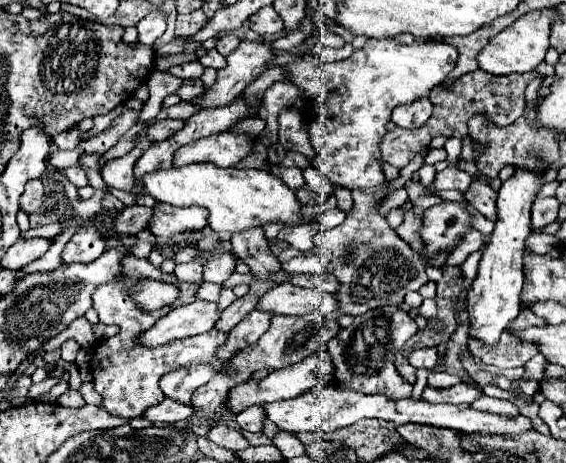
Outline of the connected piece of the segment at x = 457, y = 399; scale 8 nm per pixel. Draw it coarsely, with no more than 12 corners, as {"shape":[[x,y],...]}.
{"shape":[[460,382],[452,388],[426,388],[426,402],[472,404],[482,398],[474,384]]}

